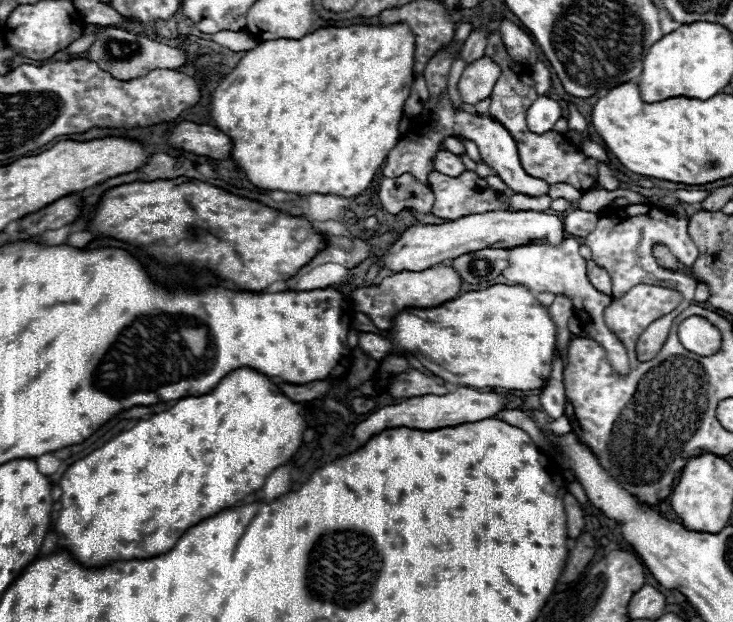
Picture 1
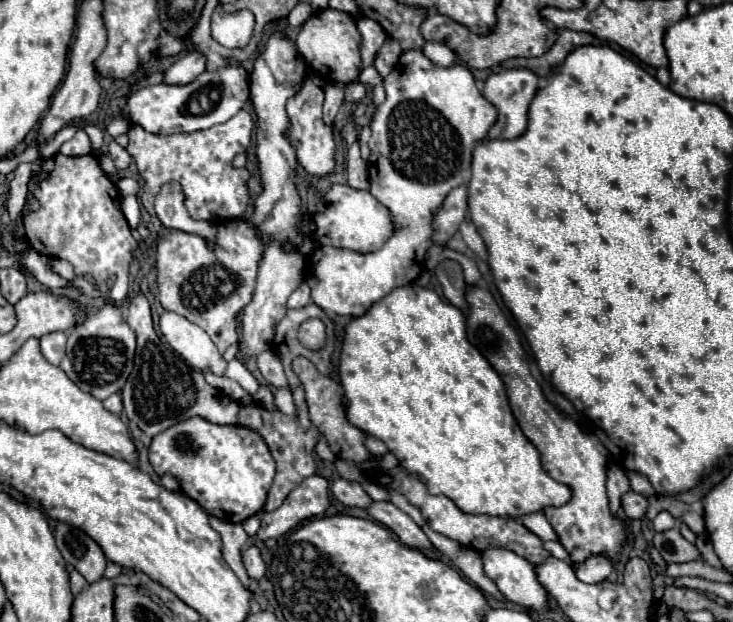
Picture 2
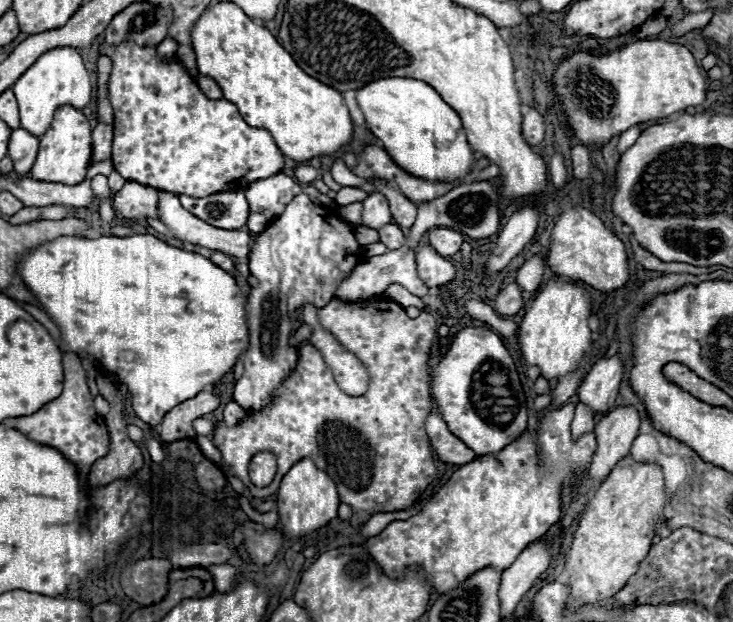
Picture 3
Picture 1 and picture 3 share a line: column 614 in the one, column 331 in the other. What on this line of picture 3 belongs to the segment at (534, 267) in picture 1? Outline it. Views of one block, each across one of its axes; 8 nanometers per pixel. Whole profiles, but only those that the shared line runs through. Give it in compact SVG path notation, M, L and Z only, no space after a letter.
M310 304L304 306L304 310L302 310L304 322L308 326L312 326L312 336L308 338L308 344L312 344L320 350L320 354L324 356L324 362L330 366L330 370L334 374L334 380L346 394L362 396L368 390L368 372L366 372L364 364L352 352L346 352L338 344L338 340L334 340L334 336L330 336L330 332L322 330L322 326L318 324L316 312L318 312L318 308L310 306Z

